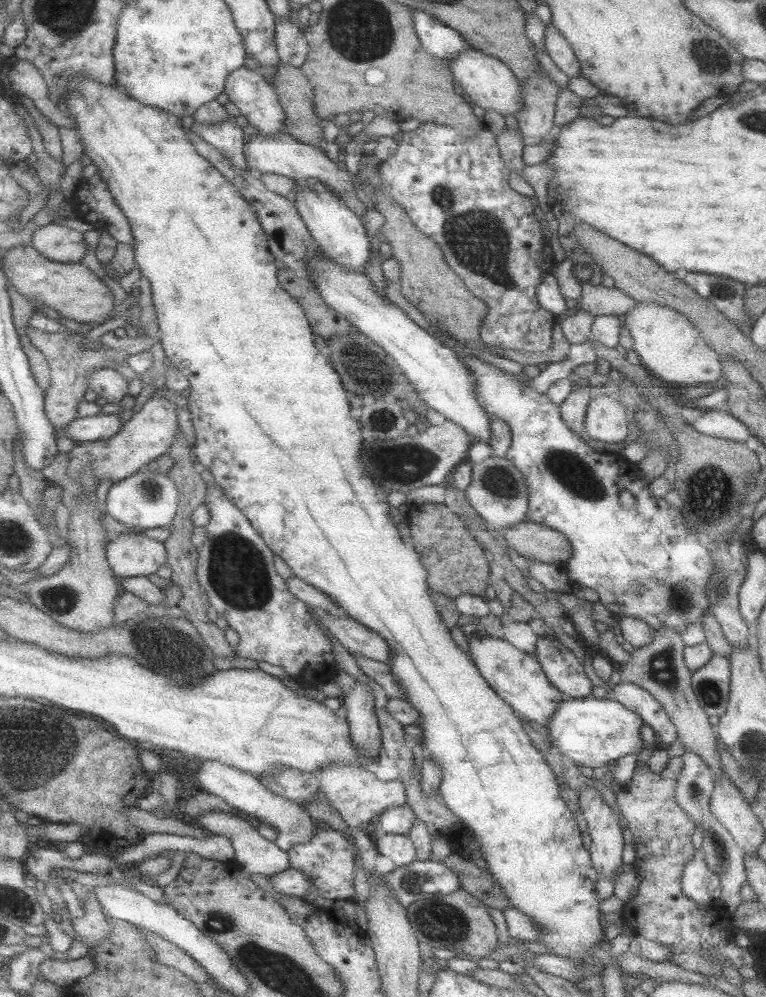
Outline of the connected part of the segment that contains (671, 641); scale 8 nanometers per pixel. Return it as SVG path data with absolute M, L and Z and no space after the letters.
M661 627L653 630L651 640L648 645L634 649L627 662L619 664L619 671L617 672L620 680L632 682L647 690L659 702L674 724L678 734L676 740L683 744L684 752L698 754L707 763L715 777L723 775L716 753L716 731L707 721L708 716L699 706L691 688L690 676L692 672L685 667L682 658L685 646L681 640L680 632Z

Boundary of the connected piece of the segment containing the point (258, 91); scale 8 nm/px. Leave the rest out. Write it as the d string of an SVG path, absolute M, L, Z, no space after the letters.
M243 66L235 72L231 72L231 76L227 78L226 94L231 98L230 102L233 102L241 110L242 115L251 125L258 128L258 132L262 135L286 131L287 115L285 115L285 109L281 105L278 91L273 84L267 82L265 76Z

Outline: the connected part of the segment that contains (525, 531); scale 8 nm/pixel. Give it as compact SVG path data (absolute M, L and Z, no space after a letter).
M532 521L521 522L499 533L508 547L529 560L565 564L575 554L567 536Z

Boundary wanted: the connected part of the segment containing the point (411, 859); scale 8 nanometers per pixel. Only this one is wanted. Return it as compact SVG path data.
M379 832L375 840L380 854L389 858L395 867L414 863L418 859L418 848L409 835Z

